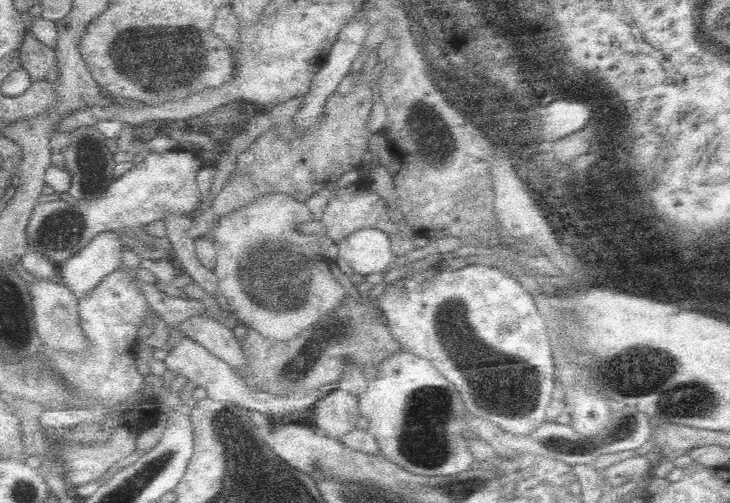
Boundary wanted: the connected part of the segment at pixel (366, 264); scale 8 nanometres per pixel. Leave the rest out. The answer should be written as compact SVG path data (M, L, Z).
M374 228L354 231L337 243L337 247L340 258L350 264L346 266L348 272L364 276L384 273L395 258L389 235Z

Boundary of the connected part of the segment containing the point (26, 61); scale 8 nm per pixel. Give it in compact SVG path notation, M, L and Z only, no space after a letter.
M27 32L19 48L21 66L29 73L30 79L46 80L48 70L56 66L55 50L42 44L32 32Z

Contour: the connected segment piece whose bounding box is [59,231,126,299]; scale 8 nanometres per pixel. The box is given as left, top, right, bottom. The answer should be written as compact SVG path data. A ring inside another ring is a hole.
M102 231L90 239L77 253L65 260L59 267L62 268L62 278L78 299L92 290L105 276L124 266L122 254L125 246L116 231Z

